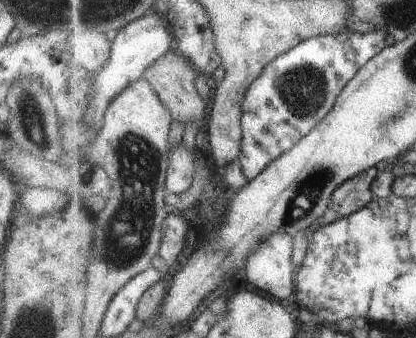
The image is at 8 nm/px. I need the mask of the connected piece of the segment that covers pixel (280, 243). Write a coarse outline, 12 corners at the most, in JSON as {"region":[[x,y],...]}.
{"region":[[279,231],[246,263],[253,284],[289,304],[293,236]]}

